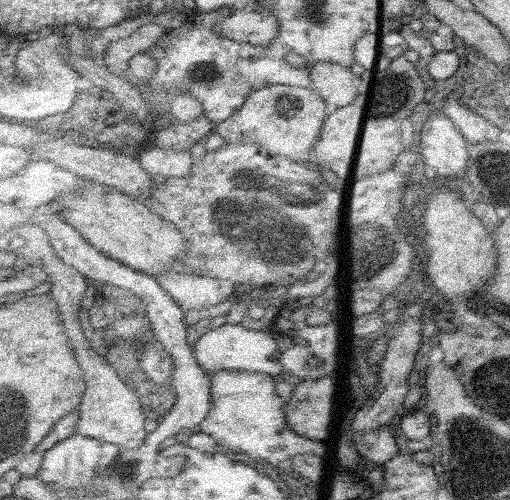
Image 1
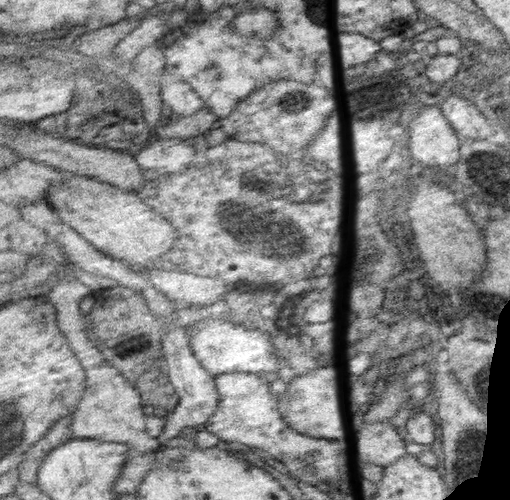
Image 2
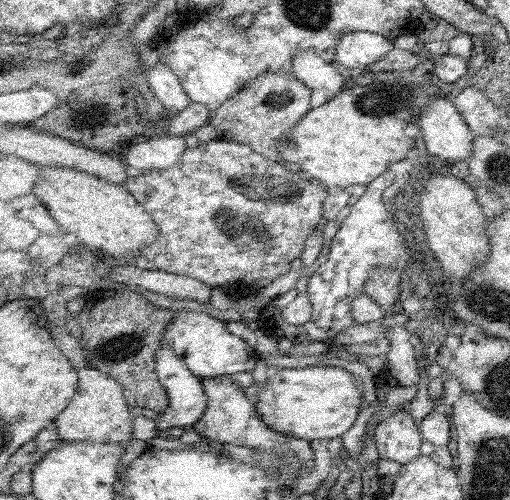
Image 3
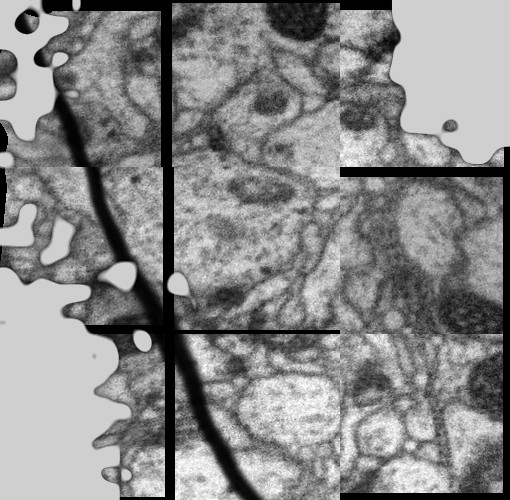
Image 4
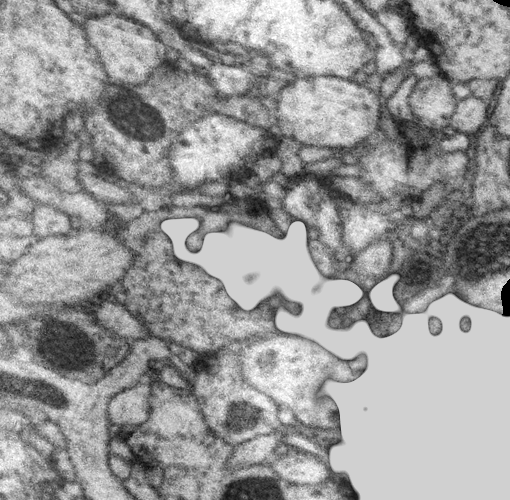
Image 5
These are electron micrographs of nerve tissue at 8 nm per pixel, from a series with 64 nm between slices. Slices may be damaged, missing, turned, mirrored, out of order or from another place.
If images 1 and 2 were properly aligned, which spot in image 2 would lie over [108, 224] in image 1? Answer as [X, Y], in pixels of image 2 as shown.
[106, 223]

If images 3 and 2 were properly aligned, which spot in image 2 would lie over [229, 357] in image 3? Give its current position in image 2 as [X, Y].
[245, 356]

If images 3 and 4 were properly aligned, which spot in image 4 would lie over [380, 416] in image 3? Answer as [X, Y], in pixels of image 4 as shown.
[361, 414]

